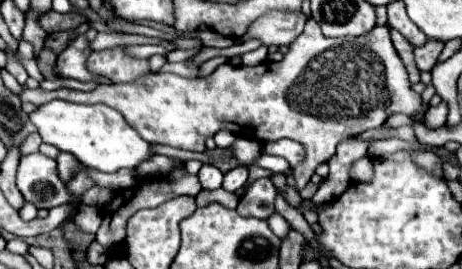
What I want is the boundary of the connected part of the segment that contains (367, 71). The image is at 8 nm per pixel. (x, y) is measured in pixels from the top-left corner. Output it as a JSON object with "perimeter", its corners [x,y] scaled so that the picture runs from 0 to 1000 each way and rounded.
{"perimeter":[[[669,71],[660,93],[660,115],[626,167],[626,190],[617,197],[613,227],[569,227],[552,249],[504,249],[496,234],[474,242],[457,279],[448,286],[422,286],[405,294],[379,271],[314,271],[297,286],[297,301],[266,309],[266,316],[214,316],[206,338],[180,346],[180,338],[93,338],[93,331],[50,331],[41,368],[93,390],[115,368],[141,368],[158,383],[223,383],[245,405],[253,405],[297,494],[323,524],[323,532],[348,532],[400,561],[444,561],[444,517],[461,509],[478,480],[504,487],[513,509],[552,517],[561,532],[604,524],[604,517],[634,517],[656,539],[660,591],[652,613],[630,621],[630,651],[639,658],[639,703],[656,703],[673,651],[682,643],[686,613],[708,606],[725,561],[729,539],[755,509],[773,509],[786,487],[825,472],[846,428],[872,420],[890,442],[916,450],[924,390],[916,383],[911,353],[903,353],[881,294],[881,264],[846,160],[842,93],[816,93],[794,130],[781,138],[703,138],[695,123],[695,100],[686,78]]]}

